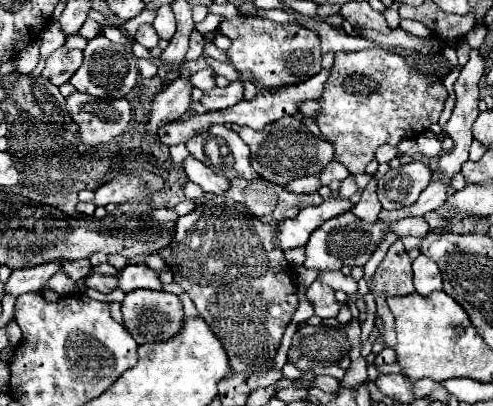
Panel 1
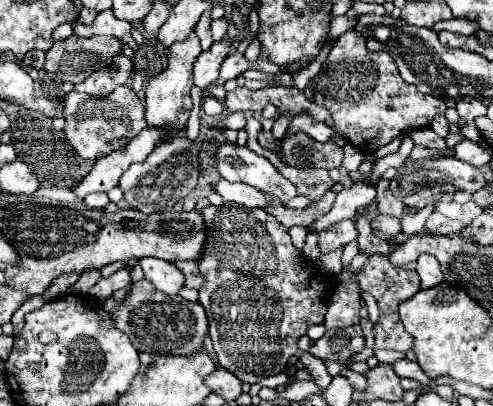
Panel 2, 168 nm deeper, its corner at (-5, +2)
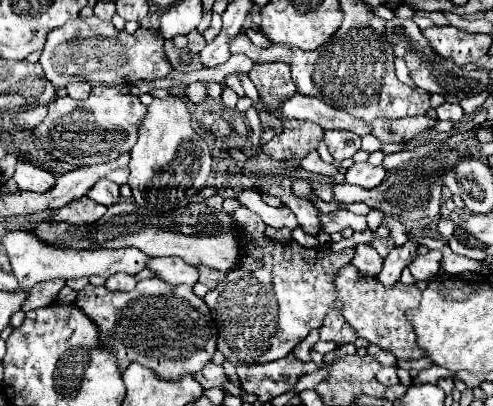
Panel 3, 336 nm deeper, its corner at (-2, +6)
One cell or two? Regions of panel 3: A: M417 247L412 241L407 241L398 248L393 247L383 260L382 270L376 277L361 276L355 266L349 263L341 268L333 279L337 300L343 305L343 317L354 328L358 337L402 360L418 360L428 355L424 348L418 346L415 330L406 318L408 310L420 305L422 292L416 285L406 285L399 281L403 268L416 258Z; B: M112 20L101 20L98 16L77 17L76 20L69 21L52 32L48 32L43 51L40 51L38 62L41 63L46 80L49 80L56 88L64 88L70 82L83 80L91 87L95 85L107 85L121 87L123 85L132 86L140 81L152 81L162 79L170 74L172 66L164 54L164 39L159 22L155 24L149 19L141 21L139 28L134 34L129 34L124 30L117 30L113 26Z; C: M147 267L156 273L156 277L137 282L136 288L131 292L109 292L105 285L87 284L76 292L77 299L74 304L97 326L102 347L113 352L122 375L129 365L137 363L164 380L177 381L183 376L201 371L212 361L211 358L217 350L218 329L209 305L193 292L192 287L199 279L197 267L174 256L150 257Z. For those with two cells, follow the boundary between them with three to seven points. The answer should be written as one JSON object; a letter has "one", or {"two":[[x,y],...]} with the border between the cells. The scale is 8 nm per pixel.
{"A":{"two":[[376,277],[387,287],[398,280]]},"B":"one","C":{"two":[[156,277],[167,283],[185,283],[191,287]]}}

